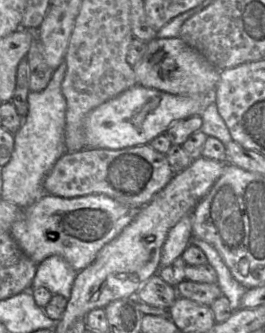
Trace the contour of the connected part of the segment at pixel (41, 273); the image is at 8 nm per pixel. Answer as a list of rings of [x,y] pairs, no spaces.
[[[50,256],[37,265],[31,289],[47,288],[52,295],[63,296],[68,303],[77,273],[71,265],[60,256]]]

